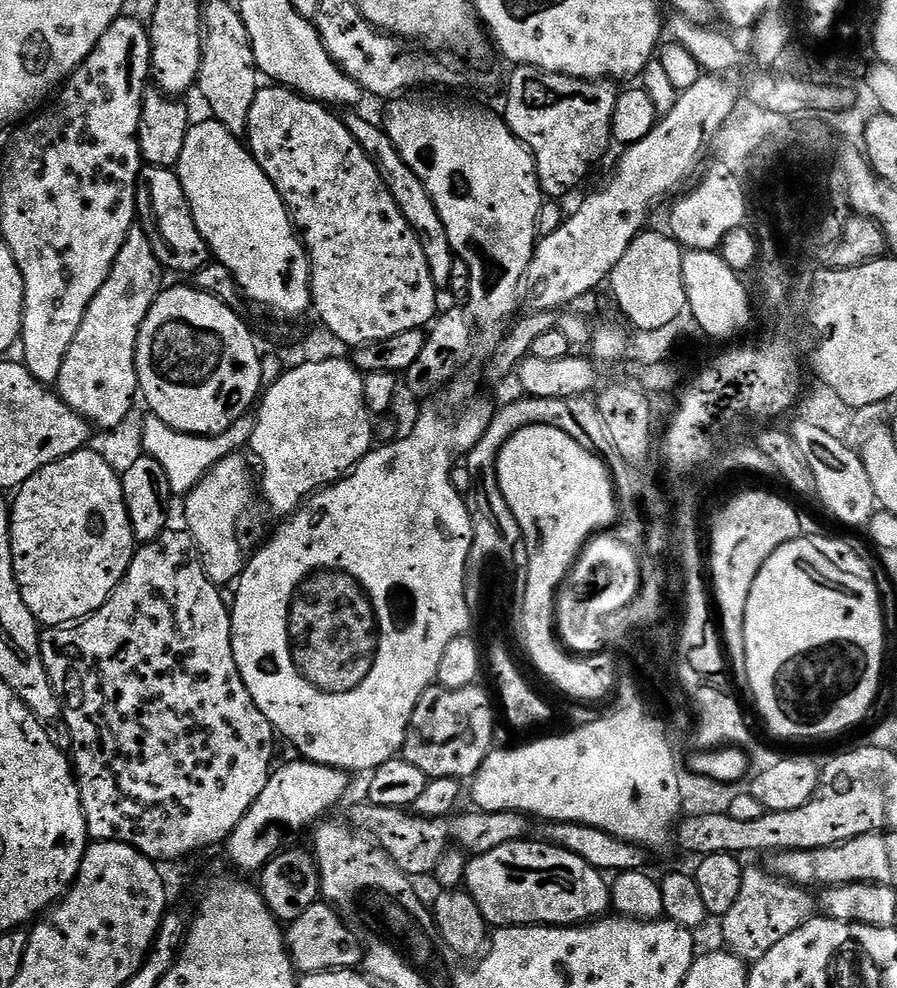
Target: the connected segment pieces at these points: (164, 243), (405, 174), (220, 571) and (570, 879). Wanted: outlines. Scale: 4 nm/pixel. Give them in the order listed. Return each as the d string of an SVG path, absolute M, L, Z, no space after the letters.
M141 167L136 183L136 214L161 269L195 274L210 263L208 243L198 234L198 226L194 226L186 190L182 190L182 182L173 169Z
M356 110L349 111L343 117L343 121L352 137L358 142L358 146L362 146L362 150L366 150L370 162L374 162L386 190L392 195L394 202L402 210L406 222L414 230L418 242L422 246L422 254L426 254L426 266L430 266L430 278L434 282L434 286L438 290L444 290L444 287L447 289L452 282L454 253L450 246L450 238L446 234L446 226L442 226L442 218L422 182L422 178L418 178L418 174L414 174L414 170L410 170L410 166L402 158L402 154L398 154L387 131L379 123L371 124L366 117L359 116Z
M238 454L222 459L185 497L186 522L198 548L207 578L216 587L235 583L246 566L242 548L242 530L254 514L256 502L247 466Z
M528 839L511 840L467 861L463 887L493 929L579 926L609 911L610 888L597 869L555 843L535 844Z

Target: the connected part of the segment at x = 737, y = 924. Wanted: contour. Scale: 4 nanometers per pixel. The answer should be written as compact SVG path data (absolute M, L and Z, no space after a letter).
M760 876L757 880L741 883L740 893L736 896L736 901L731 904L727 912L723 913L724 920L724 940L729 949L745 962L755 962L760 957L765 956L774 945L786 938L795 928L800 927L806 920L813 919L815 908L818 904L812 901L811 891L797 886L791 882L785 882L783 879L767 880L766 877Z

